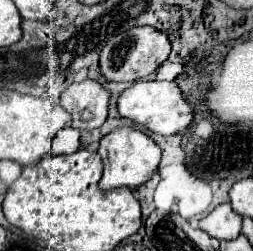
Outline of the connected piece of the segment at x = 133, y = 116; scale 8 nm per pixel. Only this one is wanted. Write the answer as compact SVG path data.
M138 81L118 97L118 113L138 125L148 127L158 135L174 135L184 131L192 123L192 107L182 97L182 91L174 81Z

